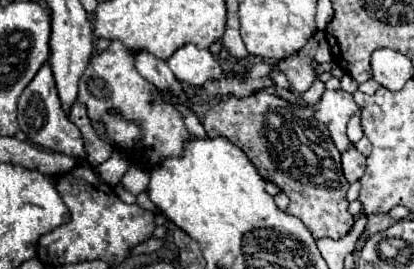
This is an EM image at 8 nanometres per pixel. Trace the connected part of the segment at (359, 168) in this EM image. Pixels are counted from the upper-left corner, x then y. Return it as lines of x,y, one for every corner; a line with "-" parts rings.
351,146
341,154
341,166
347,182
357,182
365,174
365,156
355,146

